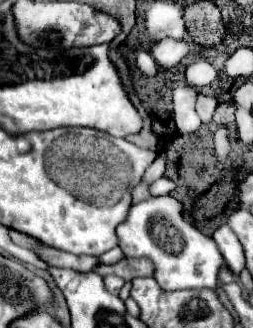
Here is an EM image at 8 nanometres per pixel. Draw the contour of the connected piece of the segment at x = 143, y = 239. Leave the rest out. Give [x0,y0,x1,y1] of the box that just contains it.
[115,197,225,291]

